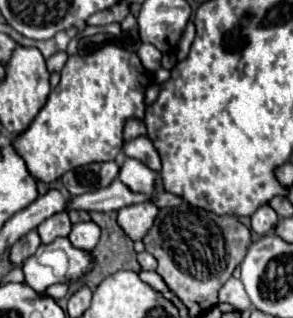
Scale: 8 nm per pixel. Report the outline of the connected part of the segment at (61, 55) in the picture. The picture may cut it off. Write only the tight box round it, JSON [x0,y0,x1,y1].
[46,52,68,72]

